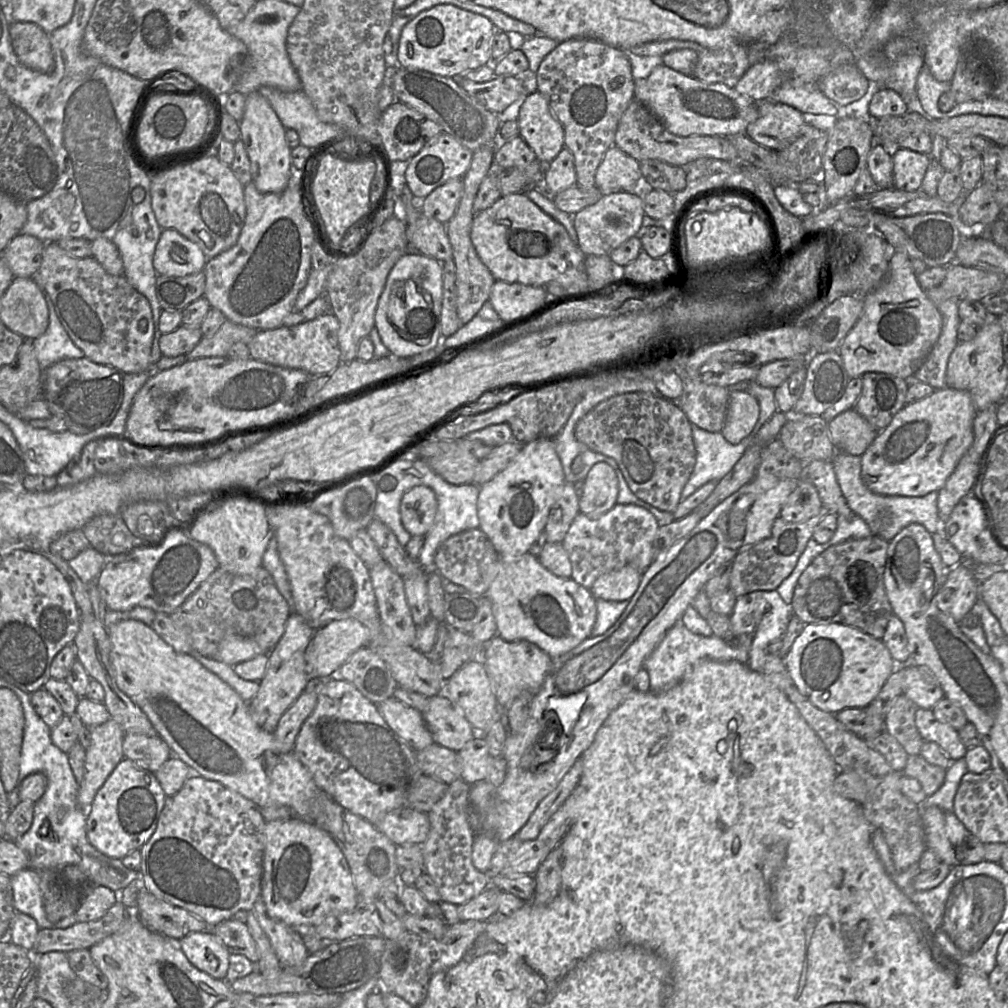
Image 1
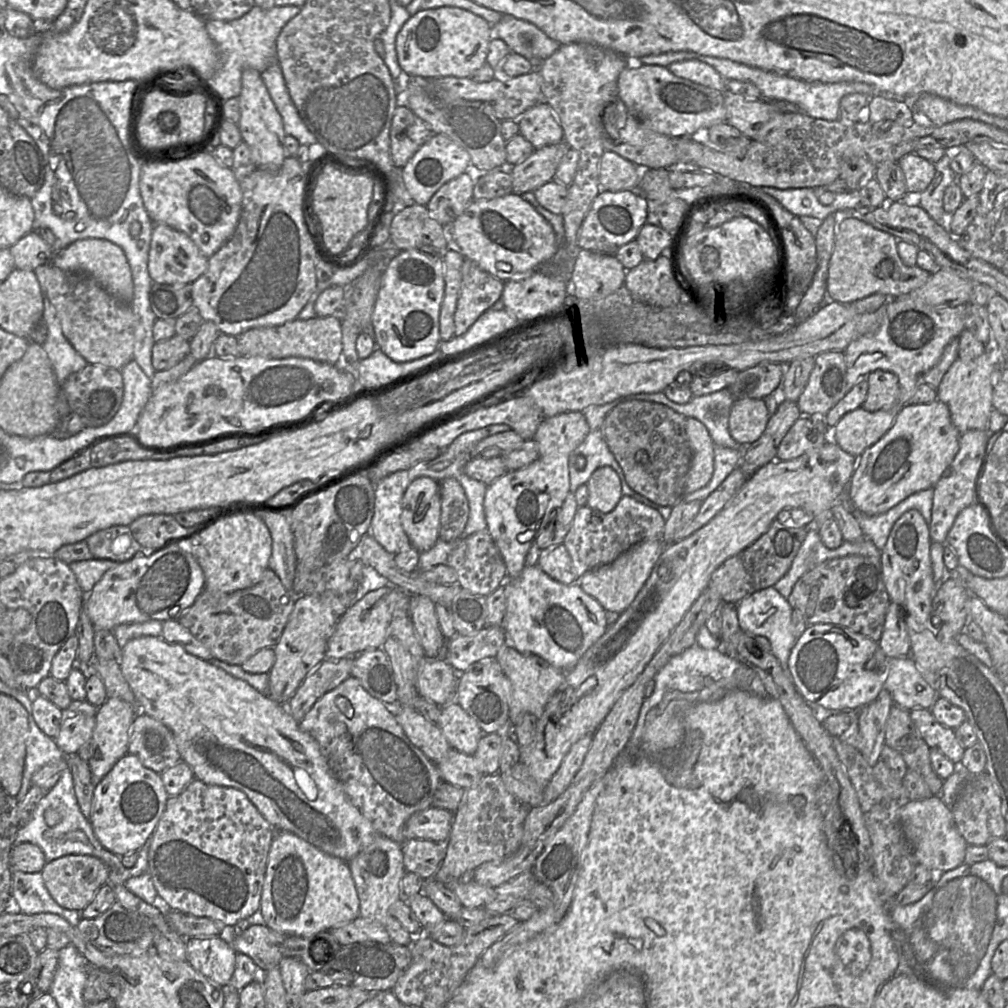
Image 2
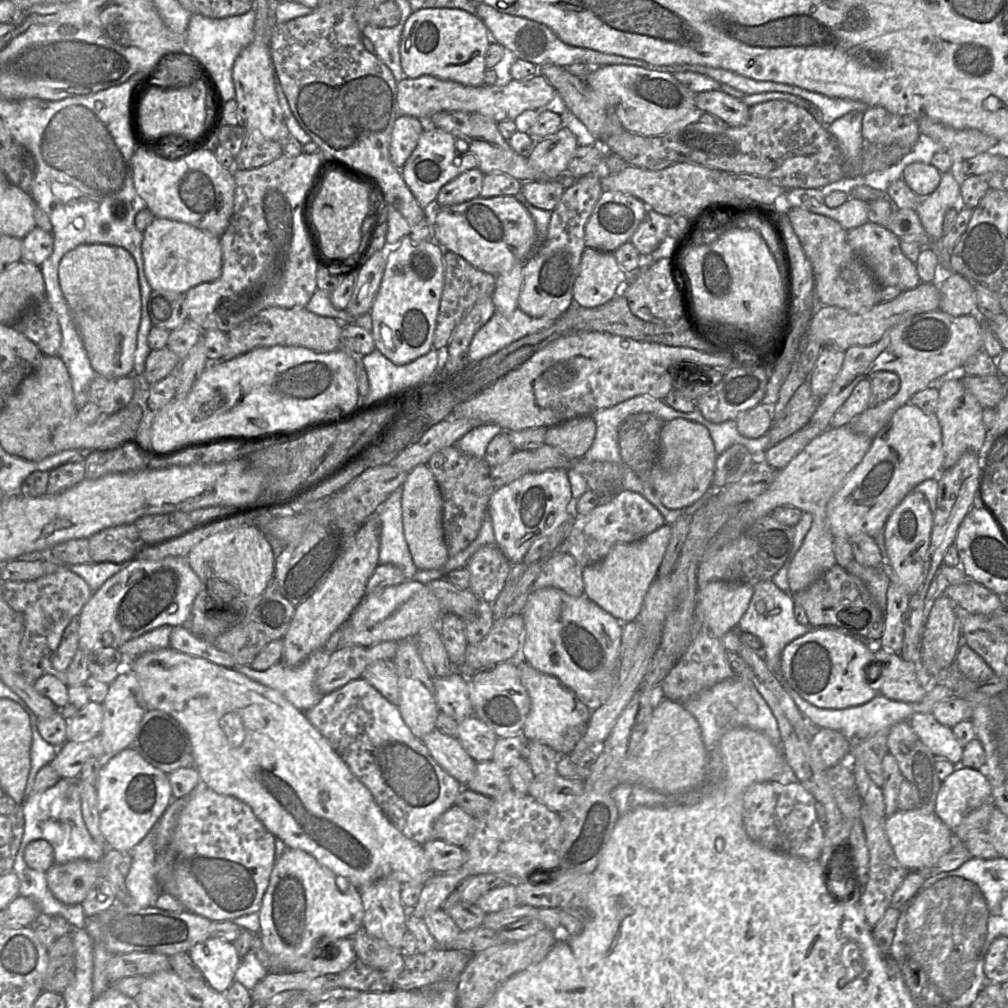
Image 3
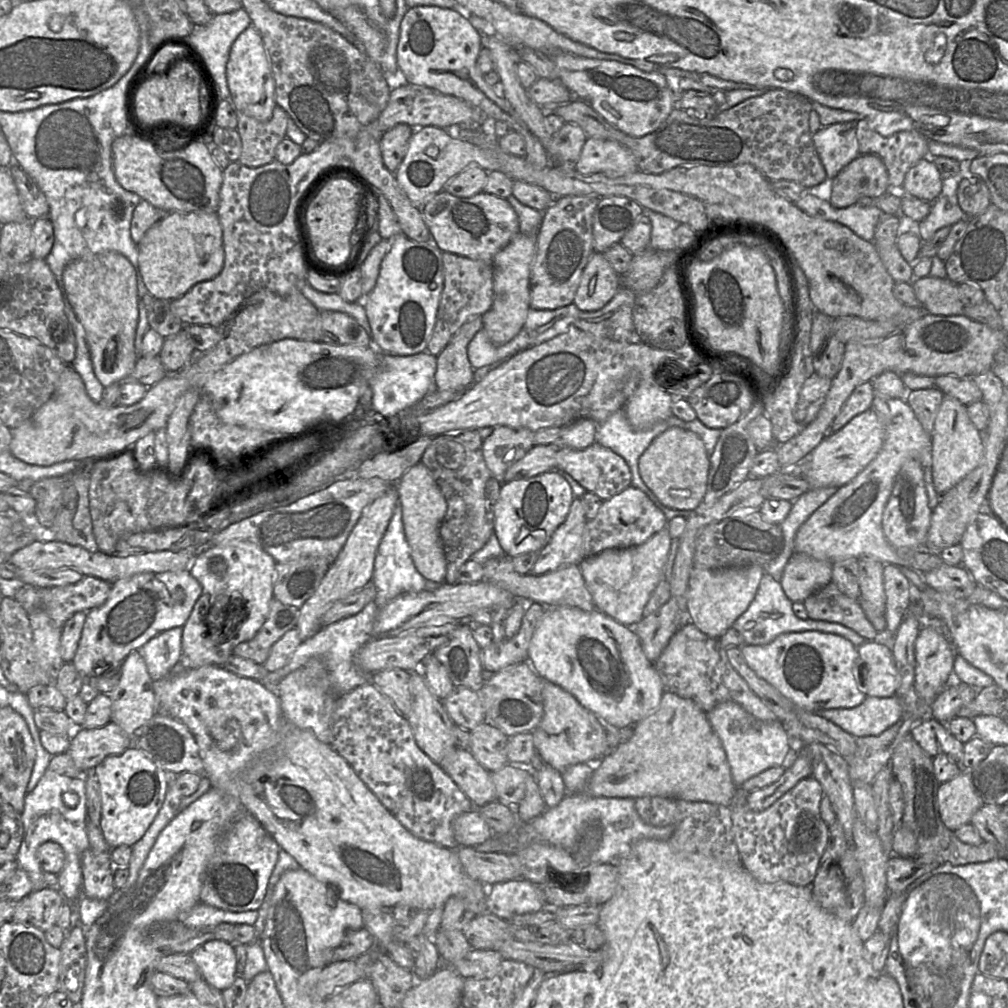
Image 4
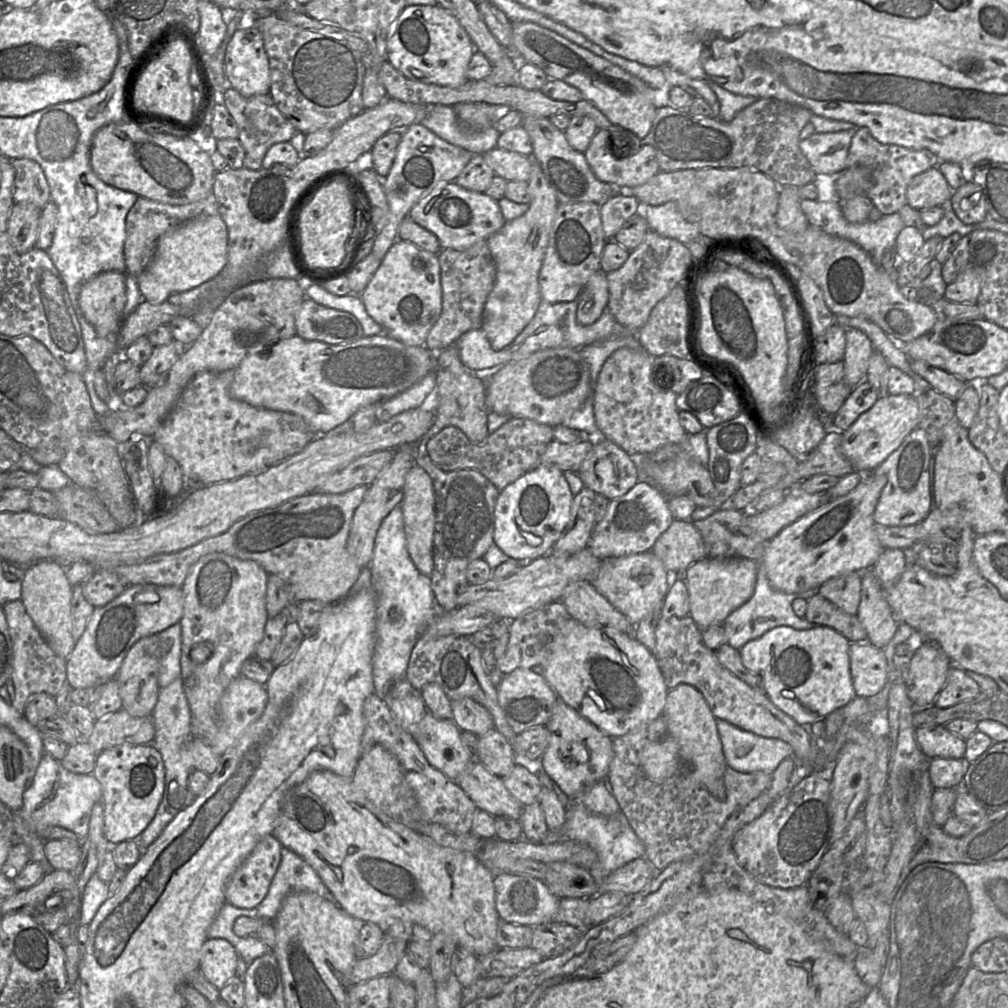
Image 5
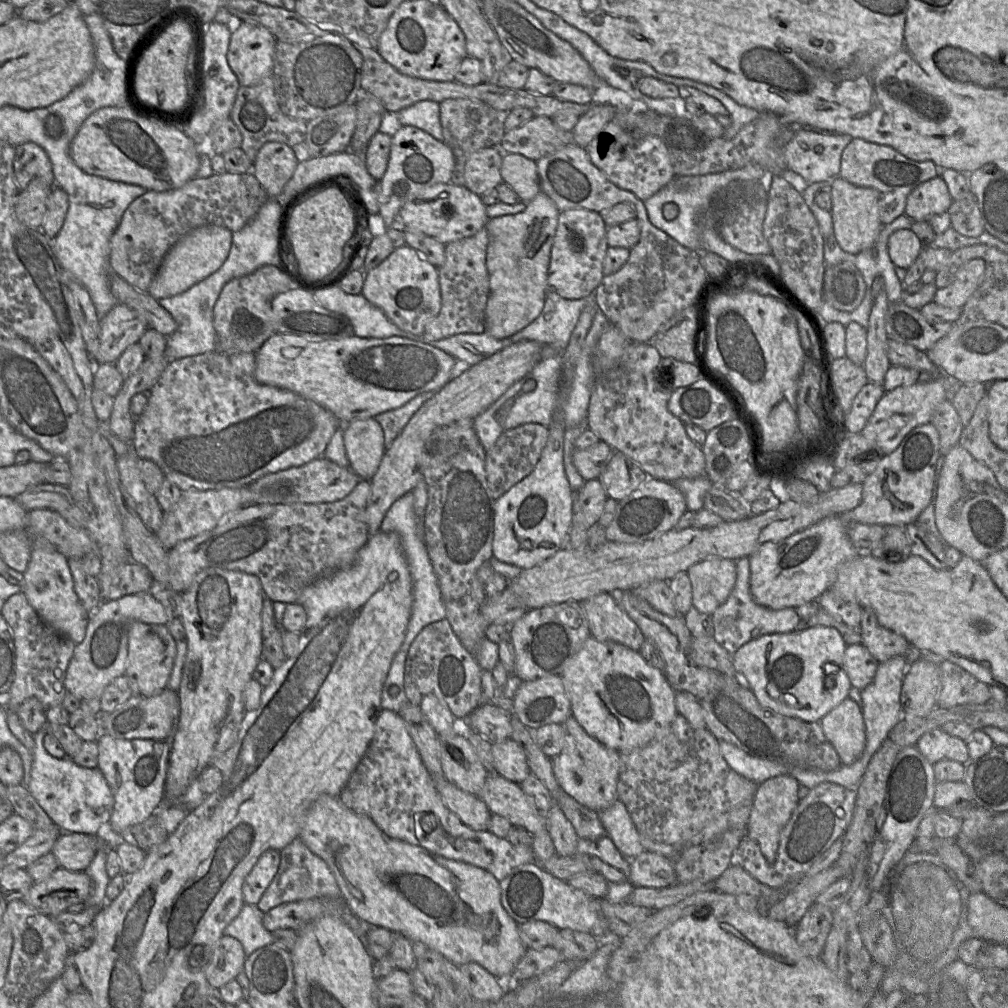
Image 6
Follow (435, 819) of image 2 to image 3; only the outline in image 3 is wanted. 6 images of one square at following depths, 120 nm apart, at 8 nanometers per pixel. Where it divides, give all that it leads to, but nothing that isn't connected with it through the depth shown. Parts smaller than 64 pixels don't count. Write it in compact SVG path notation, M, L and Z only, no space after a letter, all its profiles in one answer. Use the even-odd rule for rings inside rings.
M454 805L442 813L433 825L435 839L463 847L475 830L475 818Z

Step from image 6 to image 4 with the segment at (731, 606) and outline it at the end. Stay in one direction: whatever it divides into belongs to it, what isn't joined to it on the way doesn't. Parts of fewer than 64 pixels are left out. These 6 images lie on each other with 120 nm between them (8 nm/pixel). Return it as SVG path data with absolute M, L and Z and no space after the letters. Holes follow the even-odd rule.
M764 572L756 596L748 609L734 622L732 628L737 630L746 645L767 645L779 635L791 632L819 631L842 636L859 647L867 640L853 630L838 624L819 620L802 620L798 618L792 608L793 602L786 596L780 582Z

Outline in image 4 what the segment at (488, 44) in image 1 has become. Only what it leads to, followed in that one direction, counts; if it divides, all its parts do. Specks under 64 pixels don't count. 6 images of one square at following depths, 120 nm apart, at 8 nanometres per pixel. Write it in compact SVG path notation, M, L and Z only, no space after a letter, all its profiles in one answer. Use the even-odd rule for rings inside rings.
M438 6L409 8L401 25L397 44L397 65L409 84L426 86L455 96L481 110L489 120L506 122L511 131L522 136L526 145L526 159L544 168L551 160L539 139L531 132L511 104L497 95L478 70L476 62L482 49L481 35L468 20L467 13Z

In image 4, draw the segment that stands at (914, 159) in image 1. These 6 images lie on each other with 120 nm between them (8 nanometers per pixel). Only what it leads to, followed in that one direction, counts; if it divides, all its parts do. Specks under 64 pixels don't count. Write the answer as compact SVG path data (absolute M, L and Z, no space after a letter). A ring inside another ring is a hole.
M932 158L922 159L906 173L903 190L907 195L932 203L940 195L942 183L943 178Z

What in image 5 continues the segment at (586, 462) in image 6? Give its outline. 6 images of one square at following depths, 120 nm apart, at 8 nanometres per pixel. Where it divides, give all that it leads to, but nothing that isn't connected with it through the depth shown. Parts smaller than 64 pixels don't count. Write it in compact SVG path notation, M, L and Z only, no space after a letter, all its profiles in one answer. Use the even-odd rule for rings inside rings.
M587 438L580 442L563 444L552 440L540 457L539 464L550 464L561 471L577 472L592 449L593 444Z

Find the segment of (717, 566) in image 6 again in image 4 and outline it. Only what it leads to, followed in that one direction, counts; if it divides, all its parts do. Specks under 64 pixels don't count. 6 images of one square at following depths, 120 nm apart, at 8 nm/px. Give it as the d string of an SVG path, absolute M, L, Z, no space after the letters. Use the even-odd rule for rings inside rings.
M759 565L701 569L693 567L687 591L687 609L691 621L711 639L719 639L750 606L765 569Z

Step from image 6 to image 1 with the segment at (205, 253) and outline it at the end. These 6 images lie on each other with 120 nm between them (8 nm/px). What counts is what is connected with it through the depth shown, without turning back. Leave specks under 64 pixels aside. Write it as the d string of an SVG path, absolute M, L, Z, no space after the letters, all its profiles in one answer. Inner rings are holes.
M163 229L153 266L159 276L184 277L201 272L207 258L201 249L174 229Z

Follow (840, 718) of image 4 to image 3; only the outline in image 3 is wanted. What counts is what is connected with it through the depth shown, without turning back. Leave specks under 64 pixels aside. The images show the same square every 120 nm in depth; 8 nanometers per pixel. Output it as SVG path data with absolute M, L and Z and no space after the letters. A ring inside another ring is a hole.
M792 687L791 690L788 690L788 693L802 713L810 718L817 727L840 731L850 740L868 739L874 735L886 734L895 724L902 721L909 721L914 713L915 703L891 700L880 694L869 702L859 706L844 709L827 709L811 704L802 698Z

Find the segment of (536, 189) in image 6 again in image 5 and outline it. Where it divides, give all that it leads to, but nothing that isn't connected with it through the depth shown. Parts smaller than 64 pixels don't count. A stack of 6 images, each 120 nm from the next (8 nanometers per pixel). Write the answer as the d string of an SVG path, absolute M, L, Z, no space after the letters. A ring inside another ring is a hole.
M496 147L485 154L487 164L493 169L495 175L506 181L528 182L531 172L532 157Z

